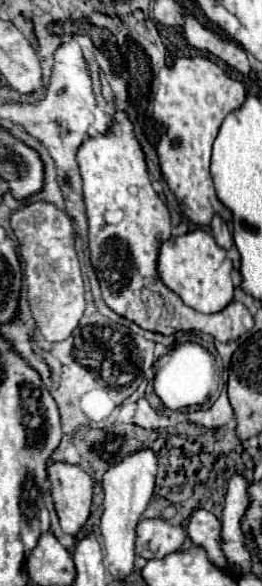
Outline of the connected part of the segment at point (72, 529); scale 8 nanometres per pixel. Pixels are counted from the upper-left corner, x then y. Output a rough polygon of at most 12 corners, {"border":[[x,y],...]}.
{"border":[[51,462],[59,524],[75,536],[89,518],[93,480],[81,466]]}

